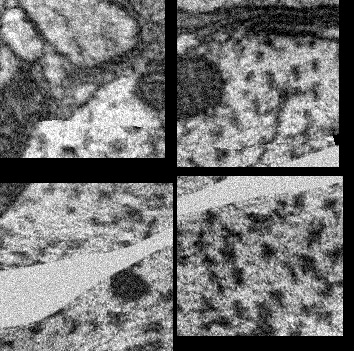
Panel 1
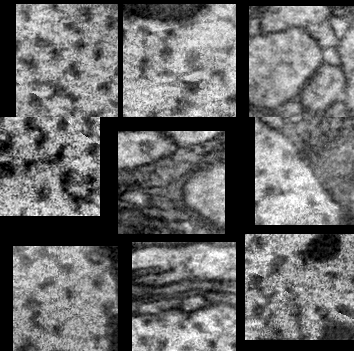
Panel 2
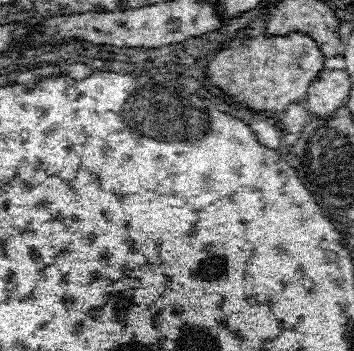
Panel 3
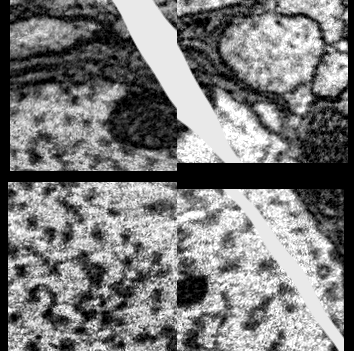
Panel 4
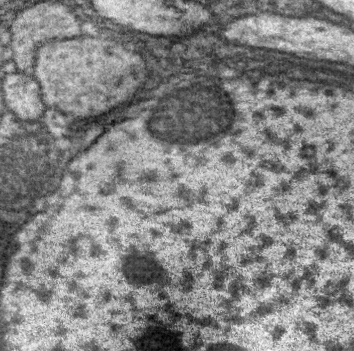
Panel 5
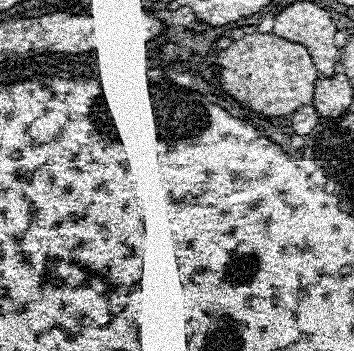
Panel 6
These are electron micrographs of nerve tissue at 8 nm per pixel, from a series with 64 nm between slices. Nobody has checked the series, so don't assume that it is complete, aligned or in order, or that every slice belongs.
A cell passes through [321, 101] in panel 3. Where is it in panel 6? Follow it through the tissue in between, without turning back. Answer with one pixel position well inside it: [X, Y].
[334, 93]

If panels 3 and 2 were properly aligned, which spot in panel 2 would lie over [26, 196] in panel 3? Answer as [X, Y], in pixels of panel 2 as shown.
[26, 74]

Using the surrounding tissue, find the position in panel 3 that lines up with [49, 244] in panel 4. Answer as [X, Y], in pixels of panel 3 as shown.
[57, 227]

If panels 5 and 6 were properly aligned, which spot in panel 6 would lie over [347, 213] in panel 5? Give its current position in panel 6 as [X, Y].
[0, 218]

